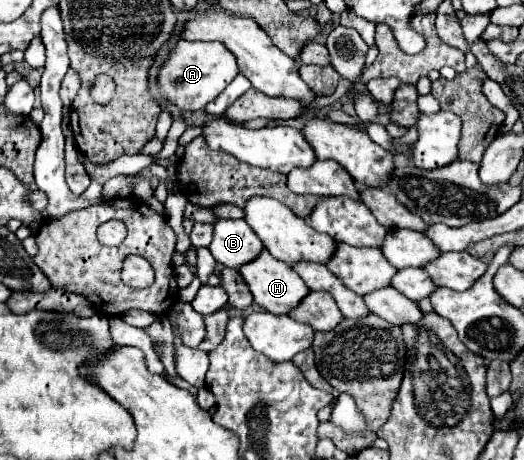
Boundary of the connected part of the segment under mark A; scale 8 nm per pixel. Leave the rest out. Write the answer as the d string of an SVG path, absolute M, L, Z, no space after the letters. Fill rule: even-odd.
M179 40L165 62L159 68L157 88L163 100L177 106L179 110L201 110L207 102L211 102L225 86L239 74L235 56L225 50L219 42L187 42Z

